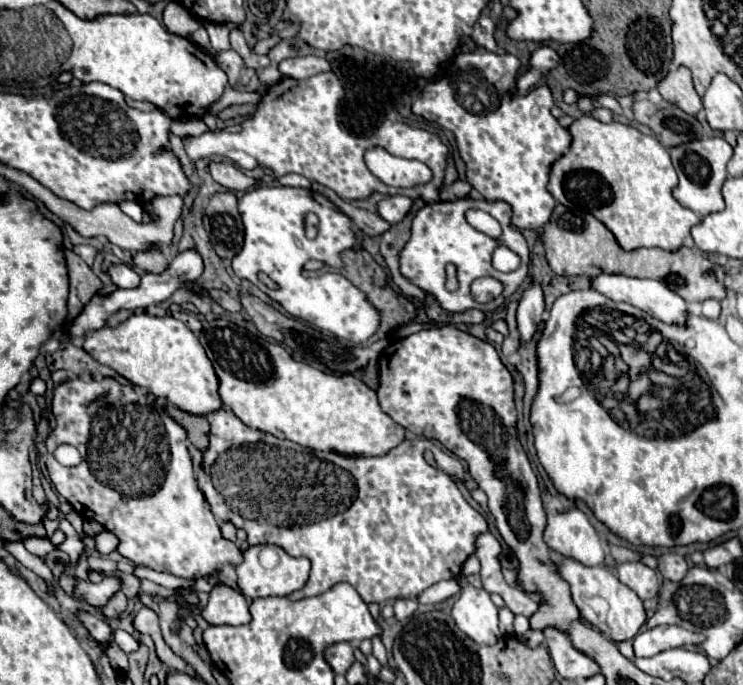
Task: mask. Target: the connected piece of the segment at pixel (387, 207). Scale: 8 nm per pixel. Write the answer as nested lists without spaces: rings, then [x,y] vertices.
[[[405,195],[385,197],[385,199],[379,203],[379,215],[393,225],[393,223],[403,221],[403,217],[405,217],[407,211],[411,209],[411,205],[413,205],[413,201],[411,201],[409,197],[405,197]]]

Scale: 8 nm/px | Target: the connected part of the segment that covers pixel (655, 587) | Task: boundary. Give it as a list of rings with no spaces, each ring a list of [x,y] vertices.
[[[621,563],[617,565],[617,577],[621,583],[631,587],[643,601],[651,599],[659,591],[659,575],[645,563]]]

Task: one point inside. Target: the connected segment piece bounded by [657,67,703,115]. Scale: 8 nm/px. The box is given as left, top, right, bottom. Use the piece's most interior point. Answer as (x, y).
(677, 88)

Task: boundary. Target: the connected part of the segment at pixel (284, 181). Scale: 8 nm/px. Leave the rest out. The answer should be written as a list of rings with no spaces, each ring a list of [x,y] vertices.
[[[283,175],[279,179],[281,185],[287,185],[287,187],[303,187],[303,189],[309,189],[311,187],[311,181],[301,177],[301,175]]]

